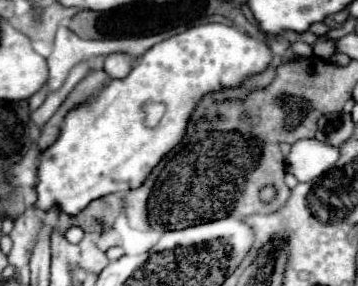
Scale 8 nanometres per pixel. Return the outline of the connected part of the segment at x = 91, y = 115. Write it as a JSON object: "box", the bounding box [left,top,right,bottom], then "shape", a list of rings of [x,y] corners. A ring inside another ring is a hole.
{"box":[35,24,271,214],"shape":[[[201,24],[193,26],[177,36],[171,36],[153,48],[149,48],[133,66],[127,78],[123,80],[111,80],[103,92],[95,96],[95,100],[77,106],[71,110],[63,122],[61,136],[53,146],[49,146],[41,154],[41,164],[39,164],[39,184],[37,184],[37,202],[35,206],[39,210],[49,210],[59,204],[59,208],[65,214],[79,214],[91,200],[97,200],[105,194],[111,192],[127,192],[131,188],[139,188],[149,172],[159,164],[159,160],[181,142],[187,120],[191,118],[191,112],[199,98],[205,92],[219,90],[223,86],[237,86],[247,78],[249,74],[259,74],[263,72],[271,62],[271,50],[263,40],[257,40],[239,28],[227,26],[227,24]],[[147,102],[153,104],[163,104],[163,116],[157,126],[149,128],[145,126],[145,112],[143,106]]]}

